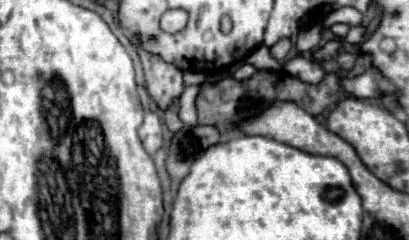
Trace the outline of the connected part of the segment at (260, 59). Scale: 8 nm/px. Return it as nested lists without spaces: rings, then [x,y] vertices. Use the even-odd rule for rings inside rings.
[[[266,45],[258,47],[254,53],[248,55],[246,59],[250,65],[254,65],[256,69],[266,69],[266,71],[282,71],[282,61],[274,59],[270,49]]]

